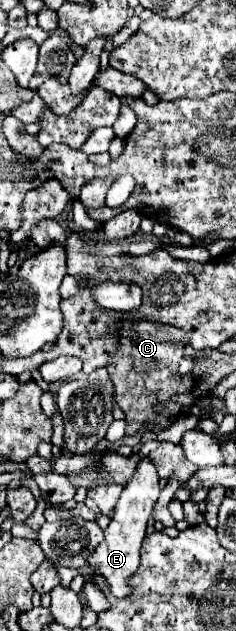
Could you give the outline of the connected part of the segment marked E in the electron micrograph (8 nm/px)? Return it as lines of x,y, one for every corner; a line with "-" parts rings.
148,460
140,462
134,478
124,486
120,500
116,502
116,514
110,520
108,528
104,530
104,542
88,558
88,566
106,580
106,586
114,598
126,598
134,590
130,586
130,578
136,574
136,570
140,566
140,546
146,536
146,528
148,528
148,520
152,516
154,504
160,496
158,482
160,482
160,478
156,474
154,464

